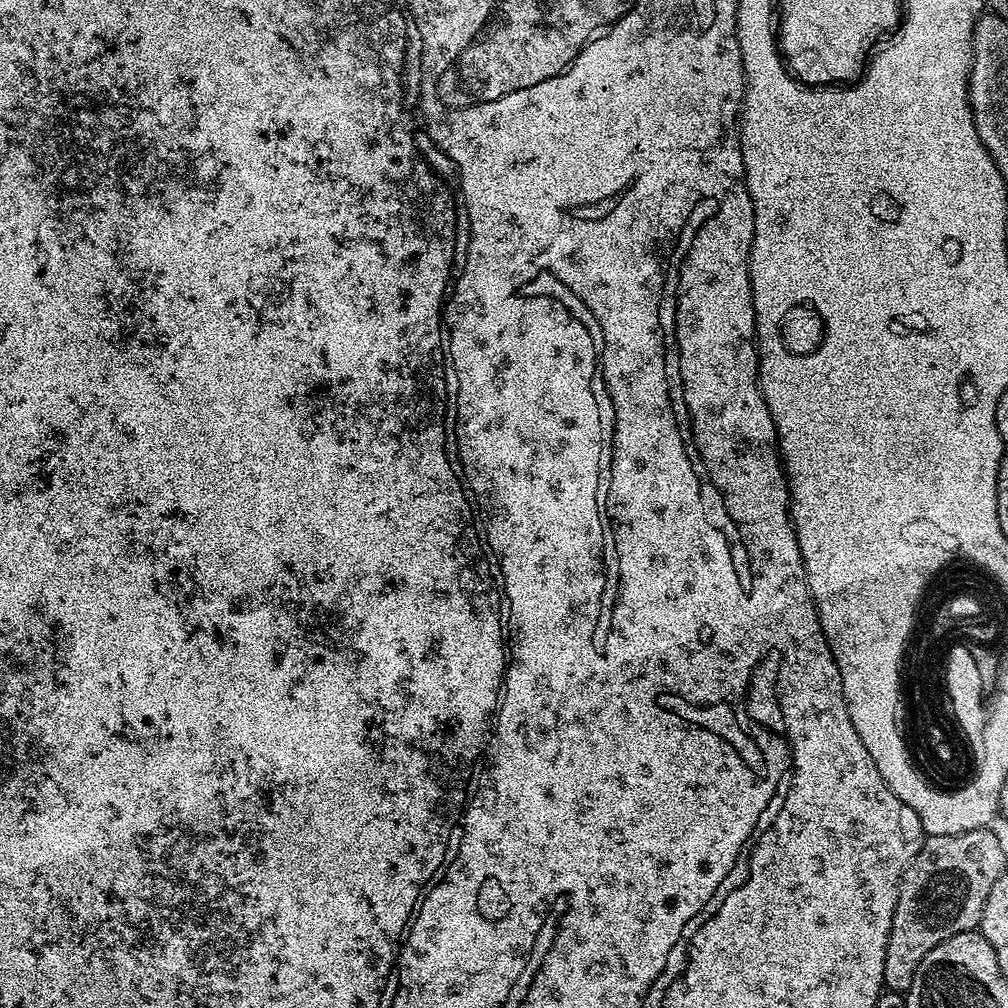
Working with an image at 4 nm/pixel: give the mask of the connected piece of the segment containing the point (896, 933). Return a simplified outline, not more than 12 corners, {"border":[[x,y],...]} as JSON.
{"border":[[987,827],[928,836],[900,880],[884,988],[979,925],[1006,870]]}

